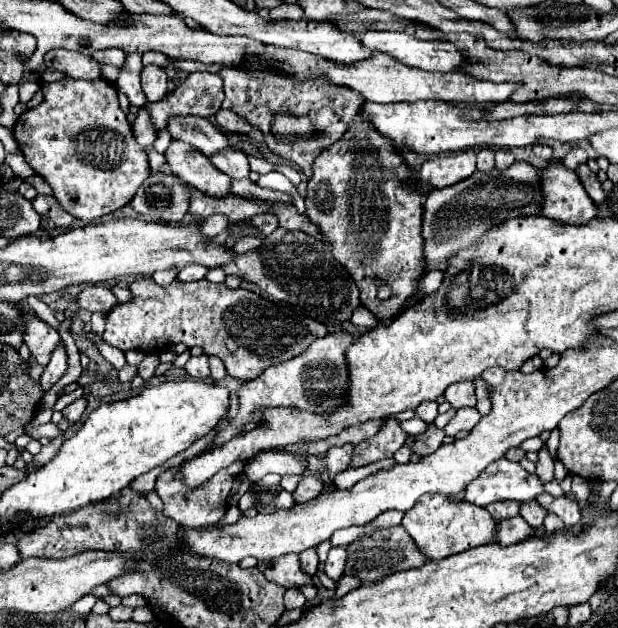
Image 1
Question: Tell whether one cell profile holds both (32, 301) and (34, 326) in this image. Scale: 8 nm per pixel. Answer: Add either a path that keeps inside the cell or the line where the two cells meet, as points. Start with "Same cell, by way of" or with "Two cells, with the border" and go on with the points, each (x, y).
Two cells, with the border (25, 306), (29, 307), (41, 320), (58, 329)

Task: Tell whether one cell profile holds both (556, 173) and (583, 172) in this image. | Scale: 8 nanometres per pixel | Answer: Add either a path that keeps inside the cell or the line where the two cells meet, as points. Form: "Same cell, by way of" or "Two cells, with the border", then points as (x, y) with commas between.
Two cells, with the border (575, 171), (587, 194), (598, 205)

